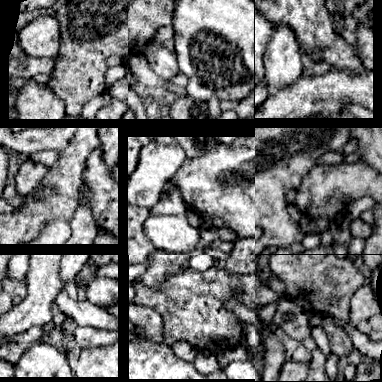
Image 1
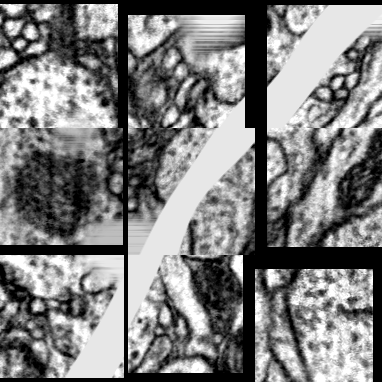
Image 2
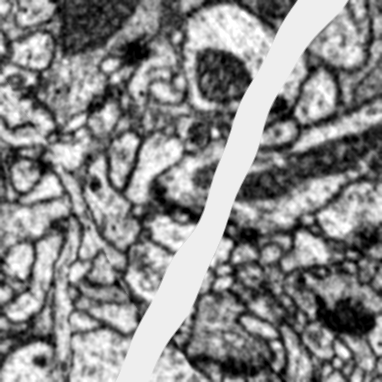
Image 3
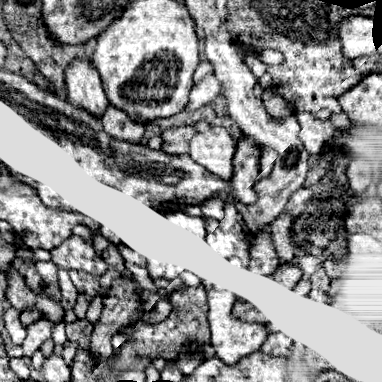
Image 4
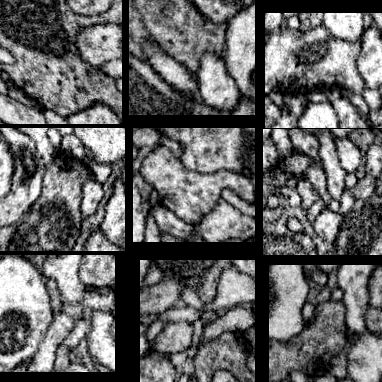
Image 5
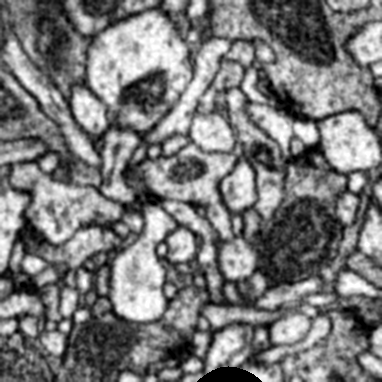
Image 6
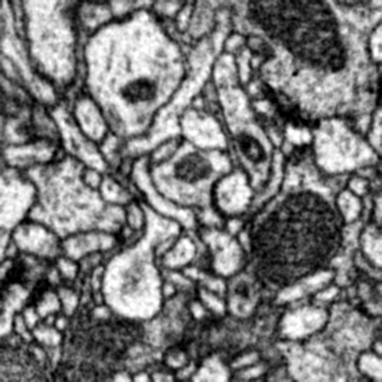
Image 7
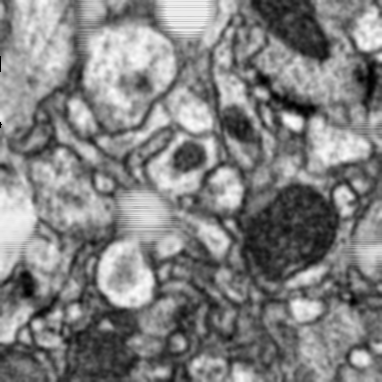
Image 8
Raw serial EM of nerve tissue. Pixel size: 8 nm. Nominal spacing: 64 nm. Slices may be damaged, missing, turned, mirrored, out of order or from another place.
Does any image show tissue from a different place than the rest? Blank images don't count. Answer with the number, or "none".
2

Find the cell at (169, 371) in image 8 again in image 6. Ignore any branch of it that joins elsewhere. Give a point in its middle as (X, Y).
(168, 377)

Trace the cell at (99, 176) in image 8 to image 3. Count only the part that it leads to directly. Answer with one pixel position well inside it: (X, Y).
(278, 136)

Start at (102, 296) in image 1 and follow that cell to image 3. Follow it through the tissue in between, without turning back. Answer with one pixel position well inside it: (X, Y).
(103, 273)

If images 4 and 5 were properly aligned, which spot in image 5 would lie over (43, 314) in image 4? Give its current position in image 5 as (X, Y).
(319, 177)

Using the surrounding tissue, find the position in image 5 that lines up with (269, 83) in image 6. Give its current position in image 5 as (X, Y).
(10, 79)

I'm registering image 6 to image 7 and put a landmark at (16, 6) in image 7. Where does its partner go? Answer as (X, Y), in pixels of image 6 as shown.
(15, 9)

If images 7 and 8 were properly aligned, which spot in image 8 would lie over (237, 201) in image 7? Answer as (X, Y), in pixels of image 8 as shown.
(231, 194)

